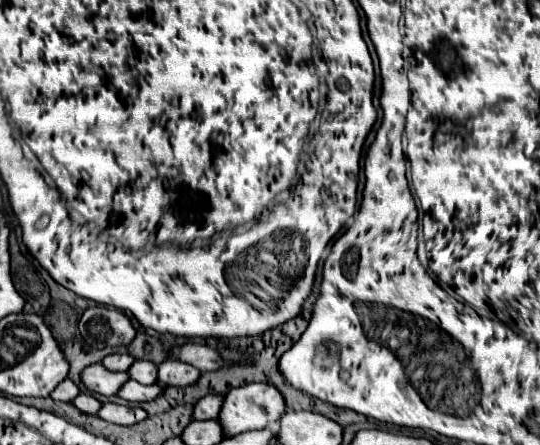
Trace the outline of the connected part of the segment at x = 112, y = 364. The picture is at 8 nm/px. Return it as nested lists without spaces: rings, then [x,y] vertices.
[[[115,353],[115,355],[107,355],[103,365],[111,371],[127,371],[131,365],[135,363],[135,359],[129,353]]]

